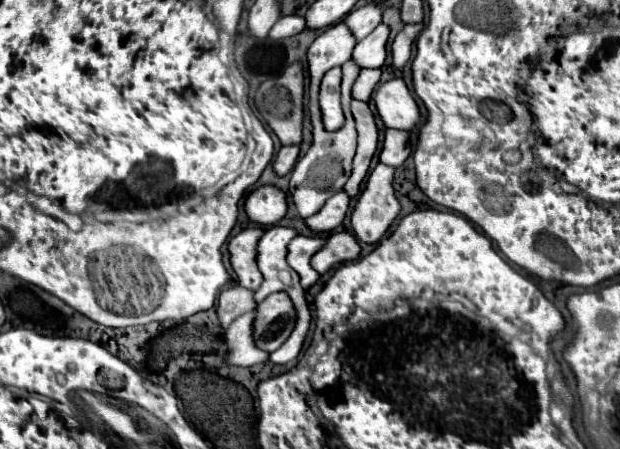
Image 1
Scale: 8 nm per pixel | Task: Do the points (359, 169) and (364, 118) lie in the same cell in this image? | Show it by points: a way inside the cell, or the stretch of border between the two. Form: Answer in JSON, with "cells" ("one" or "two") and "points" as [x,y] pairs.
{"cells":"one","points":[[358,160]]}

